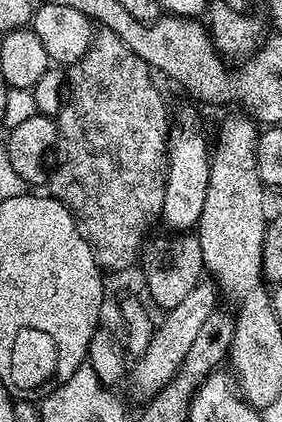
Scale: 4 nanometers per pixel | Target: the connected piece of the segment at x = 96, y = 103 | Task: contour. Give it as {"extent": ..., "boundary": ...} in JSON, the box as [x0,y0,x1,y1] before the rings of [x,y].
{"extent":[47,31,171,271],"boundary":[[[101,31],[96,34],[93,38],[93,45],[88,51],[83,55],[83,59],[79,59],[76,63],[71,66],[67,73],[67,89],[71,94],[71,101],[73,97],[73,105],[75,108],[81,112],[81,125],[85,130],[82,131],[81,137],[77,137],[73,141],[73,145],[69,145],[65,149],[65,158],[61,161],[61,166],[58,167],[57,170],[52,170],[51,176],[47,181],[47,189],[52,196],[56,197],[58,201],[62,201],[66,207],[69,208],[69,212],[73,214],[73,218],[77,220],[77,229],[81,232],[85,237],[85,242],[93,248],[93,254],[95,255],[95,259],[97,260],[97,264],[101,266],[102,270],[109,271],[109,269],[125,269],[128,265],[136,266],[139,261],[139,254],[147,240],[147,234],[145,232],[149,229],[149,224],[154,220],[155,222],[160,218],[161,208],[163,207],[163,195],[165,194],[165,180],[167,179],[167,171],[169,170],[169,151],[167,148],[167,142],[169,140],[169,130],[171,128],[171,113],[169,117],[169,113],[165,110],[165,101],[161,98],[161,93],[157,90],[157,85],[153,82],[154,74],[151,72],[149,68],[149,64],[145,62],[143,59],[139,59],[139,55],[135,55],[135,51],[131,51],[131,47],[127,47],[127,43],[123,43],[123,39],[119,39],[119,35],[115,35],[114,33],[108,31]]]}

